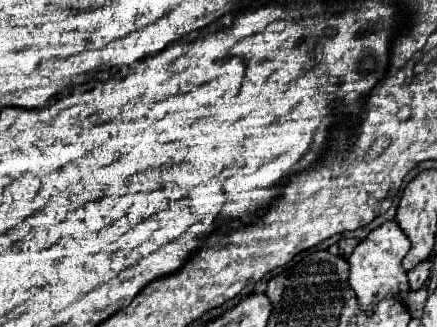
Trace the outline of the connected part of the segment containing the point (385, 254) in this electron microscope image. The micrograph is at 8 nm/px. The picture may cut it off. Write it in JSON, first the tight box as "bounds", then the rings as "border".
{"bounds":[348,221,410,311],"border":[[[396,221],[382,223],[380,227],[370,231],[364,241],[360,241],[356,245],[352,255],[348,257],[348,261],[350,261],[348,283],[354,289],[354,293],[358,295],[358,301],[366,311],[370,311],[384,297],[396,297],[398,301],[406,299],[410,285],[408,285],[408,277],[406,277],[406,271],[402,269],[400,261],[408,249],[410,249],[410,241],[404,235],[404,231],[398,227]]]}

